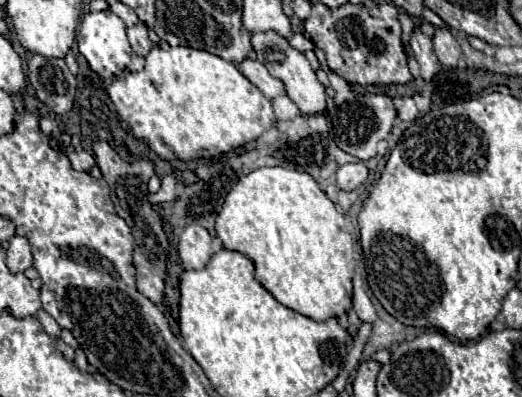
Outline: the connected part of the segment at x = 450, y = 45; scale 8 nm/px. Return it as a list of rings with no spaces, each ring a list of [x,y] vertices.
[[[438,28],[434,34],[434,52],[444,66],[452,68],[452,66],[456,66],[460,54],[462,54],[462,48],[460,48],[458,40],[450,34],[448,28]]]

